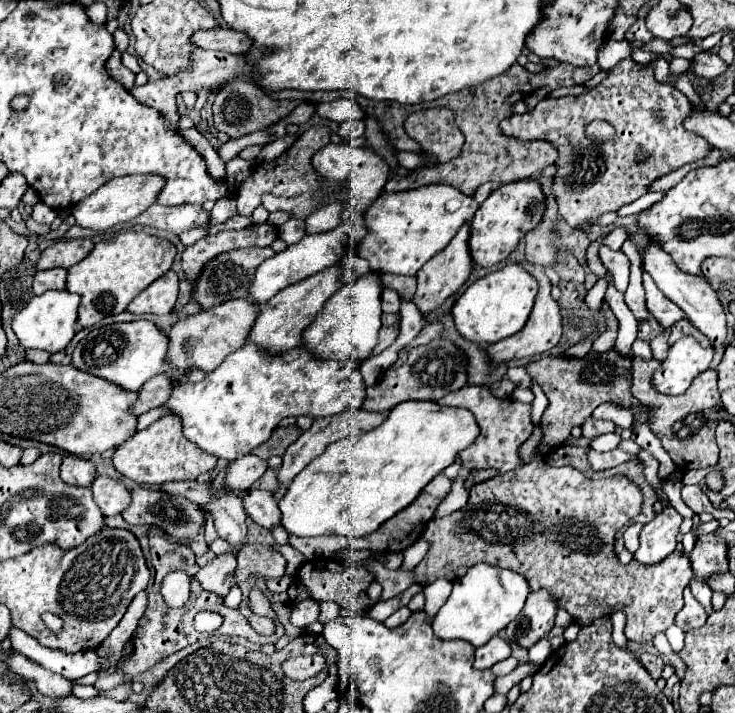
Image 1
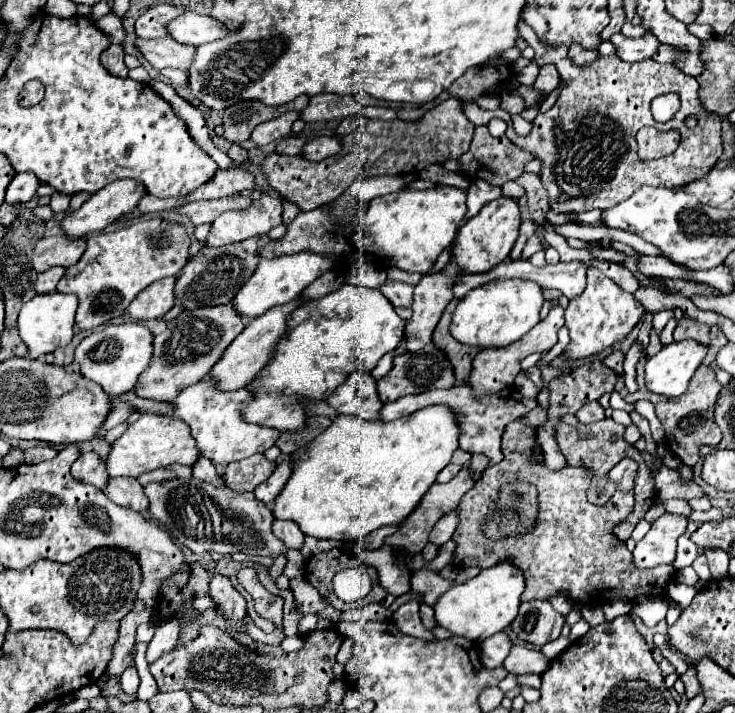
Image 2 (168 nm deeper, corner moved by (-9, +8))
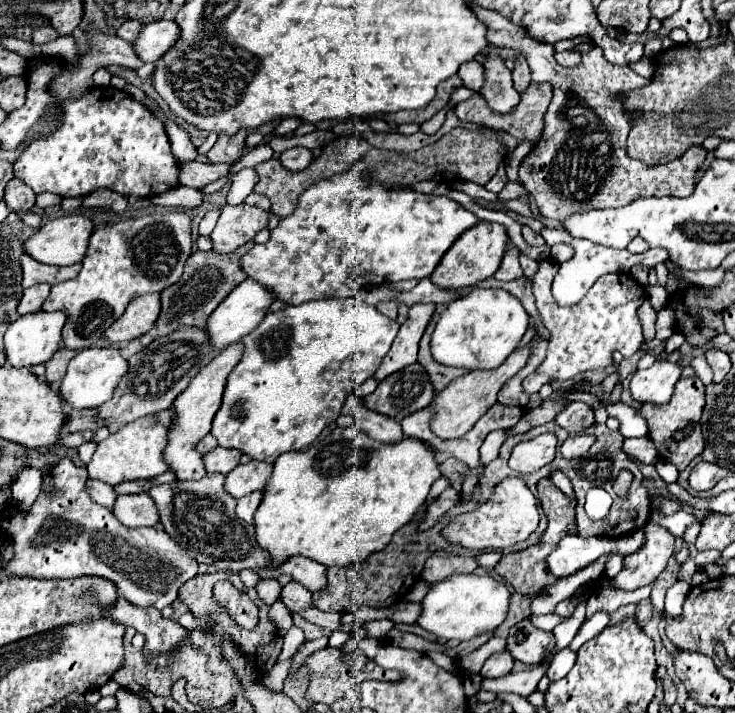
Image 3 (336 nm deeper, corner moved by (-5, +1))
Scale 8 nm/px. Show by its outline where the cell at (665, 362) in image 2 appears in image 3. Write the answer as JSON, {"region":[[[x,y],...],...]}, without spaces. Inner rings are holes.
{"region":[[[658,361],[654,363],[650,369],[642,369],[636,371],[634,377],[630,379],[630,393],[634,401],[640,403],[668,403],[672,393],[674,393],[674,385],[680,379],[682,369],[678,367],[678,363],[674,361]]]}

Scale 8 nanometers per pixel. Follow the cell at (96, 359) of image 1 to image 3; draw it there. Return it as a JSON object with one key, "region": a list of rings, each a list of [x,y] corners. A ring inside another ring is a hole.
{"region":[[[86,349],[80,351],[68,365],[68,373],[60,385],[60,397],[64,403],[74,409],[94,409],[106,403],[114,393],[114,383],[126,373],[126,359],[120,355],[120,349]]]}

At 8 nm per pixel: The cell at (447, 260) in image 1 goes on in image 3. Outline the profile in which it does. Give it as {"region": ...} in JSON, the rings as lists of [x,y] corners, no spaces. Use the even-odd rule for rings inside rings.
{"region":[[[428,303],[428,305],[414,305],[410,309],[410,315],[408,315],[408,321],[404,321],[404,325],[400,327],[386,359],[382,361],[382,365],[378,367],[378,371],[374,373],[374,379],[376,381],[382,381],[386,379],[388,375],[392,375],[394,371],[400,371],[402,367],[406,365],[412,365],[416,361],[416,355],[418,355],[418,343],[420,343],[420,337],[430,321],[434,313],[434,305]]]}

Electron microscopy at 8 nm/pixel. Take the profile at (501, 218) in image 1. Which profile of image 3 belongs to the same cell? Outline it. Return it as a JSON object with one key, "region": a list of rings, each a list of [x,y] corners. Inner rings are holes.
{"region":[[[478,221],[470,231],[466,231],[466,235],[462,235],[462,239],[458,239],[458,243],[454,243],[454,247],[450,247],[450,251],[446,251],[446,255],[442,257],[442,263],[430,275],[430,281],[436,287],[452,289],[452,291],[476,285],[480,279],[472,281],[466,277],[482,277],[482,281],[492,277],[500,267],[500,261],[502,261],[502,255],[506,253],[506,247],[508,247],[508,235],[506,235],[504,225]]]}

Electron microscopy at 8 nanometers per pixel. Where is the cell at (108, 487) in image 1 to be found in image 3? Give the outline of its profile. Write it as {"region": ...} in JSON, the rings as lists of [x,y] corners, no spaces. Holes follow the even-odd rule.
{"region":[[[146,493],[118,495],[112,513],[126,527],[154,527],[160,521],[158,509]]]}

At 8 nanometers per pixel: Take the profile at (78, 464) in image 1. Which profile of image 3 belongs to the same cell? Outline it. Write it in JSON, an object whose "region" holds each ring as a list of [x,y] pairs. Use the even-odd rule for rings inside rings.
{"region":[[[88,479],[86,489],[88,489],[90,497],[92,497],[96,503],[100,503],[102,507],[106,507],[106,509],[112,509],[112,507],[114,507],[116,493],[114,493],[114,489],[112,489],[110,485],[106,485],[106,483],[102,483],[102,481]]]}

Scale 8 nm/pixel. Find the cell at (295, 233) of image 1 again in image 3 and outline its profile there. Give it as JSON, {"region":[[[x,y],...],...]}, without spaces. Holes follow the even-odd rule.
{"region":[[[348,169],[310,185],[300,195],[294,213],[280,219],[278,227],[270,231],[268,243],[254,245],[240,259],[240,265],[252,281],[268,289],[274,299],[280,299],[288,305],[300,305],[312,299],[352,297],[354,291],[362,287],[398,283],[406,279],[420,281],[432,275],[452,243],[476,223],[478,219],[472,211],[466,211],[448,197],[424,195],[412,189],[392,191],[390,185],[364,179],[364,173],[354,177],[354,169]]]}

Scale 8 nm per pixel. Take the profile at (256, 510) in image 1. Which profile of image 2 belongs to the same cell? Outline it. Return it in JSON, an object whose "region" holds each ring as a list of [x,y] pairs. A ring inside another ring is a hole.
{"region":[[[274,520],[272,530],[288,548],[298,548],[298,550],[302,548],[304,534],[302,534],[302,530],[298,528],[296,522],[292,522],[292,520]]]}

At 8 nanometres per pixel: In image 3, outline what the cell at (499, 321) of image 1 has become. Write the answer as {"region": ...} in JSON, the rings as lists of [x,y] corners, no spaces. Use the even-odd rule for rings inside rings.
{"region":[[[476,289],[450,303],[432,333],[430,353],[434,361],[462,369],[496,369],[520,343],[528,329],[528,313],[522,303],[504,289]]]}

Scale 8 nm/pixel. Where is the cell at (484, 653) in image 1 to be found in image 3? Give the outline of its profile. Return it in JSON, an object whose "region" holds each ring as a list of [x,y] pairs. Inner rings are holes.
{"region":[[[506,651],[504,653],[494,653],[486,659],[480,675],[486,677],[486,679],[488,677],[504,677],[512,671],[512,665],[514,665],[514,659],[512,659],[510,653],[506,653]]]}

